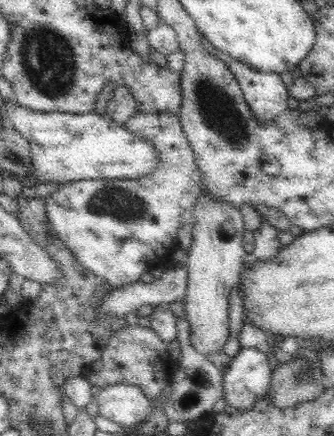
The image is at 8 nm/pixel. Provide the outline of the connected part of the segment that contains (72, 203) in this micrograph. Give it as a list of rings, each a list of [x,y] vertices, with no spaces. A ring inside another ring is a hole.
[[[136,111],[127,122],[125,122],[125,127],[127,129],[141,135],[145,139],[149,139],[155,147],[157,147],[157,153],[159,153],[159,168],[149,174],[147,178],[139,178],[139,180],[103,180],[103,179],[83,179],[80,181],[71,181],[62,184],[56,192],[53,192],[50,196],[46,198],[46,215],[48,221],[53,225],[53,229],[57,231],[57,237],[61,242],[65,243],[65,246],[69,249],[69,252],[74,256],[74,259],[89,272],[92,272],[95,276],[98,276],[102,281],[105,281],[112,289],[119,288],[120,286],[125,286],[133,284],[133,282],[141,281],[141,276],[145,272],[149,272],[155,266],[168,265],[172,262],[171,254],[173,249],[177,244],[177,231],[181,226],[185,224],[193,225],[193,210],[195,210],[195,204],[202,194],[202,188],[200,186],[200,172],[198,166],[196,165],[191,147],[189,142],[183,134],[181,123],[179,122],[179,117],[177,114],[145,114],[144,112]]]

